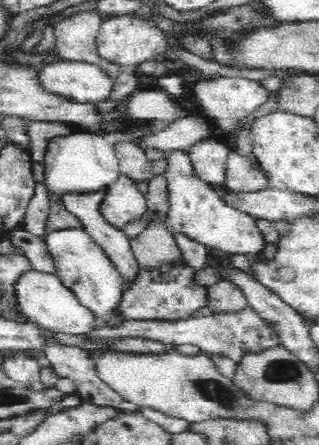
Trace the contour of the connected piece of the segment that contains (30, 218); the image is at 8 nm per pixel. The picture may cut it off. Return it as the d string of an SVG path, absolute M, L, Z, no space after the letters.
M37 182L34 198L25 211L22 229L41 237L46 235L45 228L49 219L51 194L45 182Z

